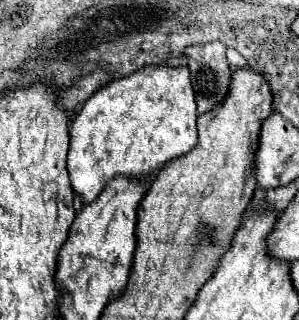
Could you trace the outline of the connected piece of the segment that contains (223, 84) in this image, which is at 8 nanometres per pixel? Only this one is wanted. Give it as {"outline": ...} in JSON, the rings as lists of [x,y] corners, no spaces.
{"outline":[[[222,42],[194,44],[188,46],[184,54],[188,58],[192,86],[198,96],[198,114],[204,114],[224,102],[234,70],[228,64],[226,46]]]}

